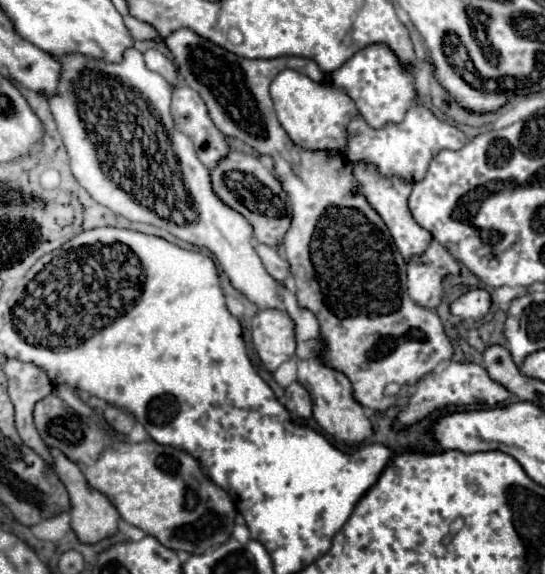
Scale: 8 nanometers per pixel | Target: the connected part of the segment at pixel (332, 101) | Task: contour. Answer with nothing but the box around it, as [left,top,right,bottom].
[271,70,359,158]

